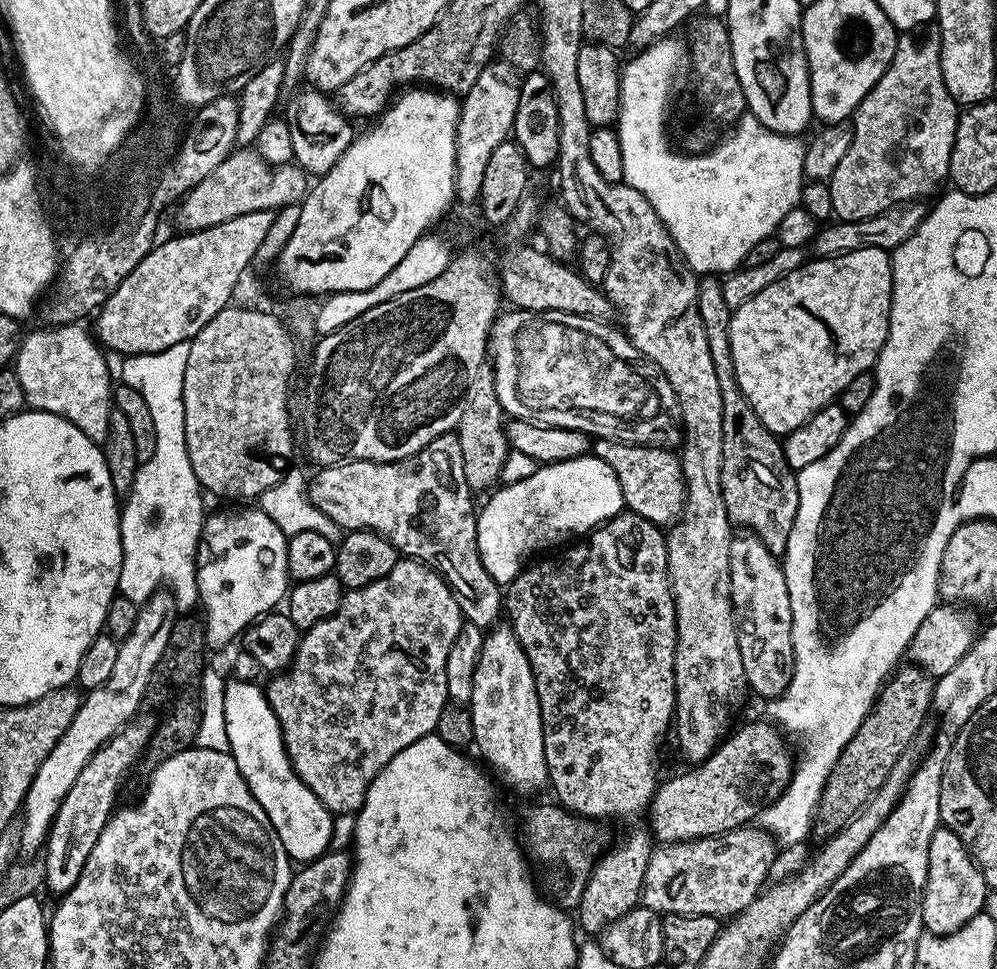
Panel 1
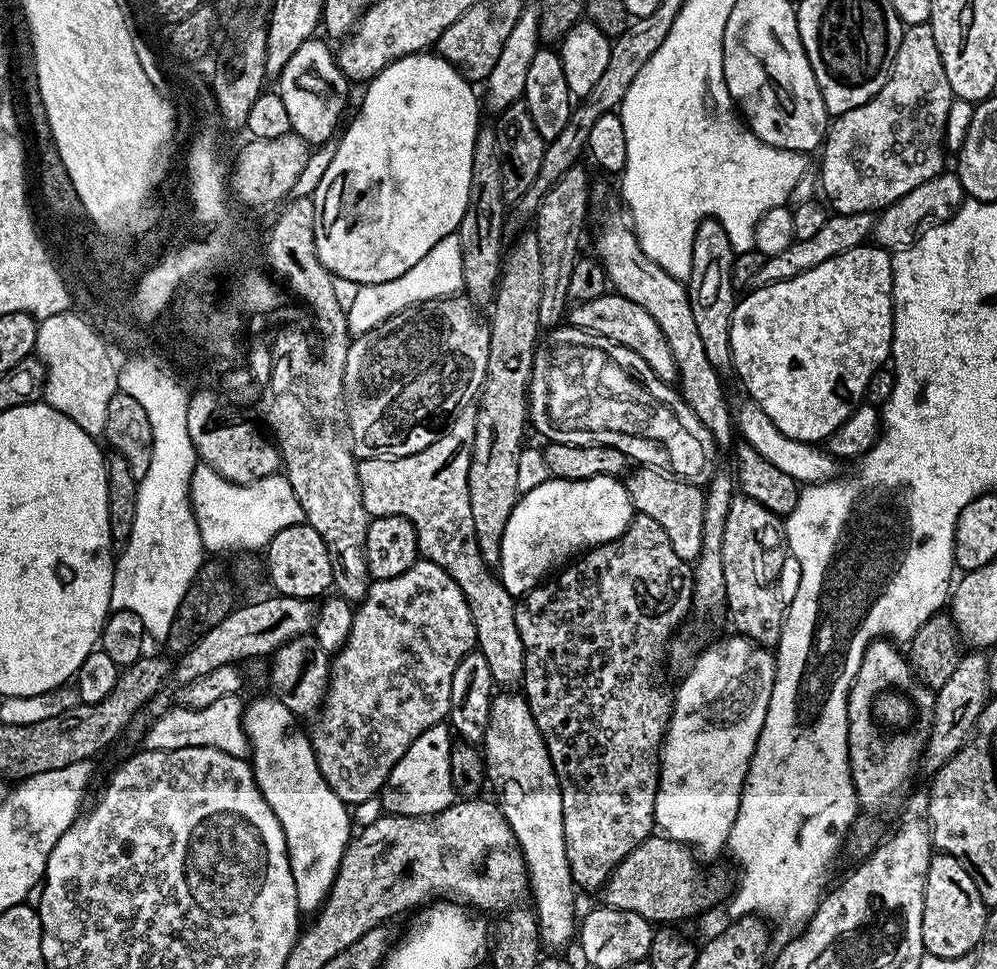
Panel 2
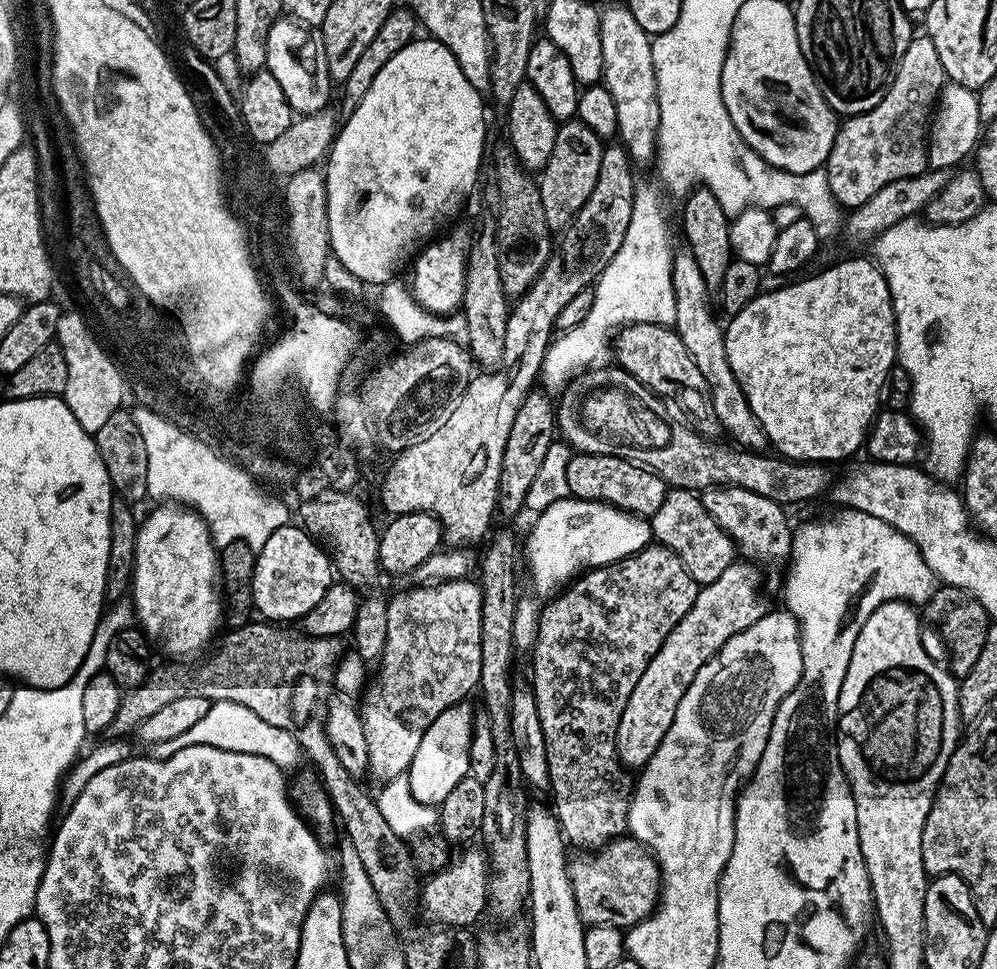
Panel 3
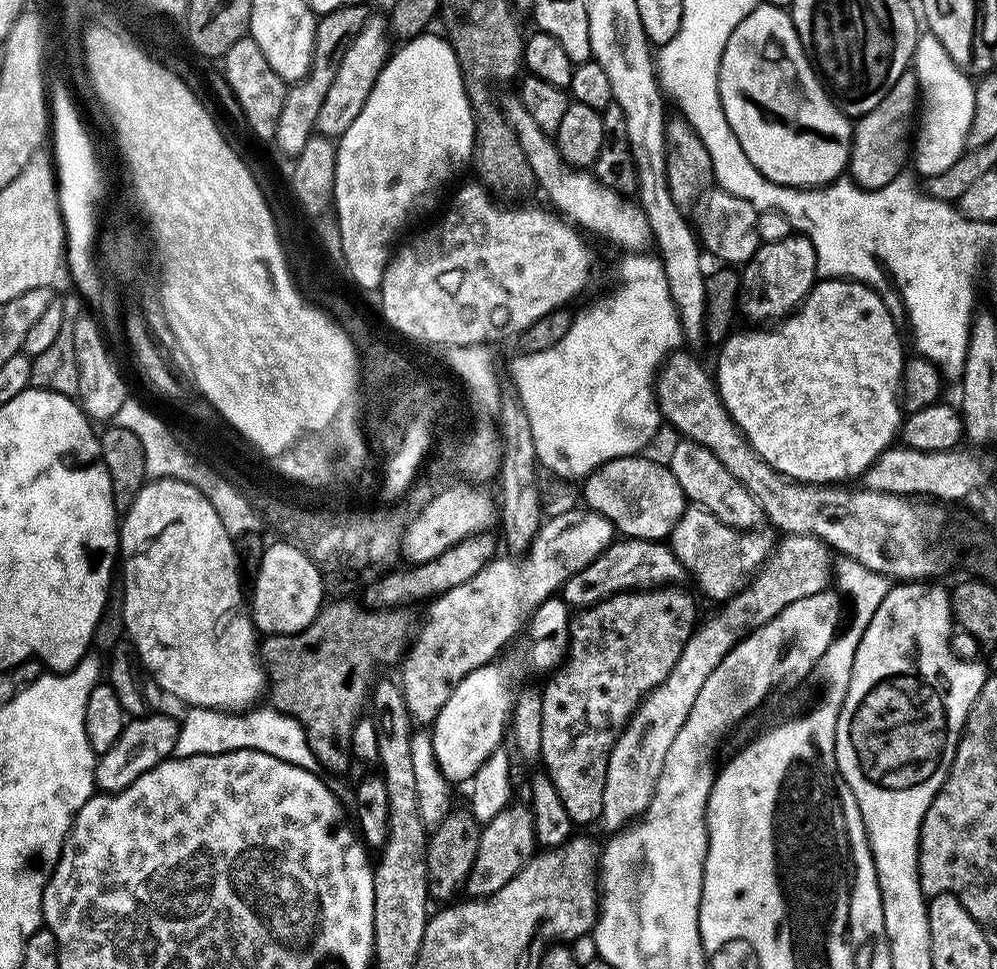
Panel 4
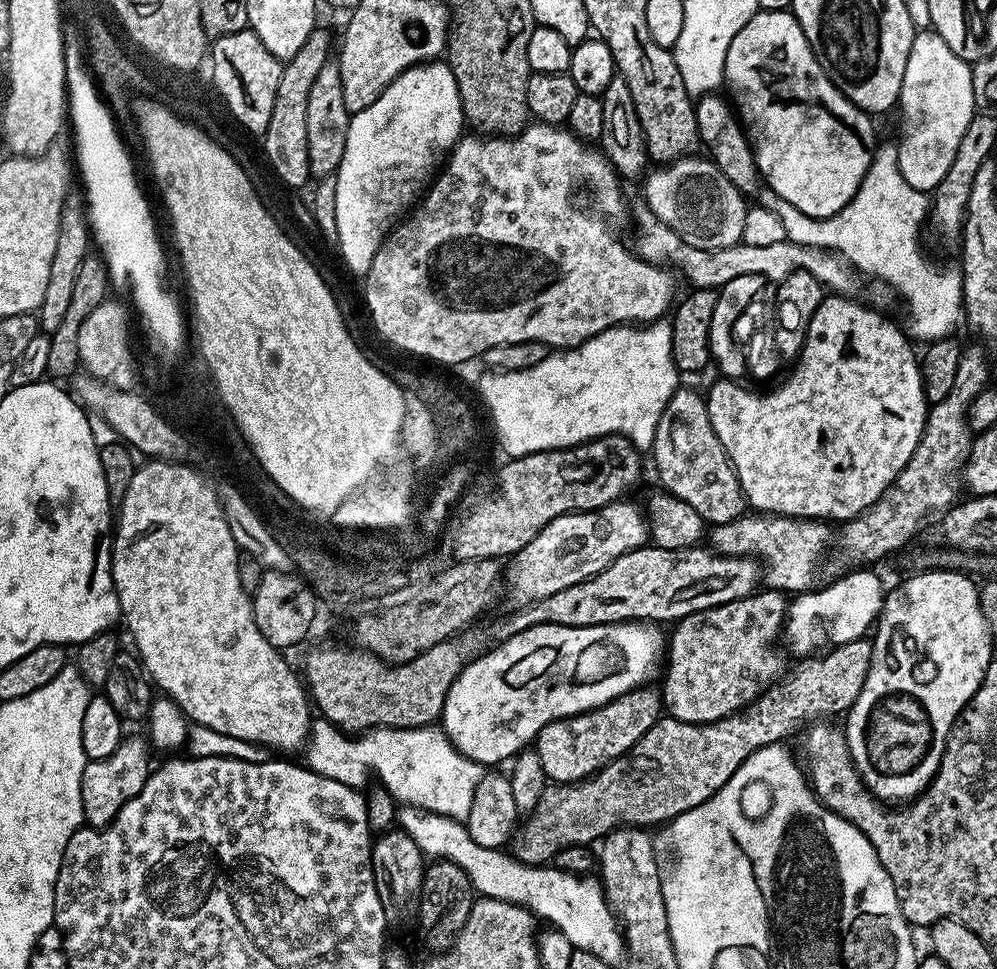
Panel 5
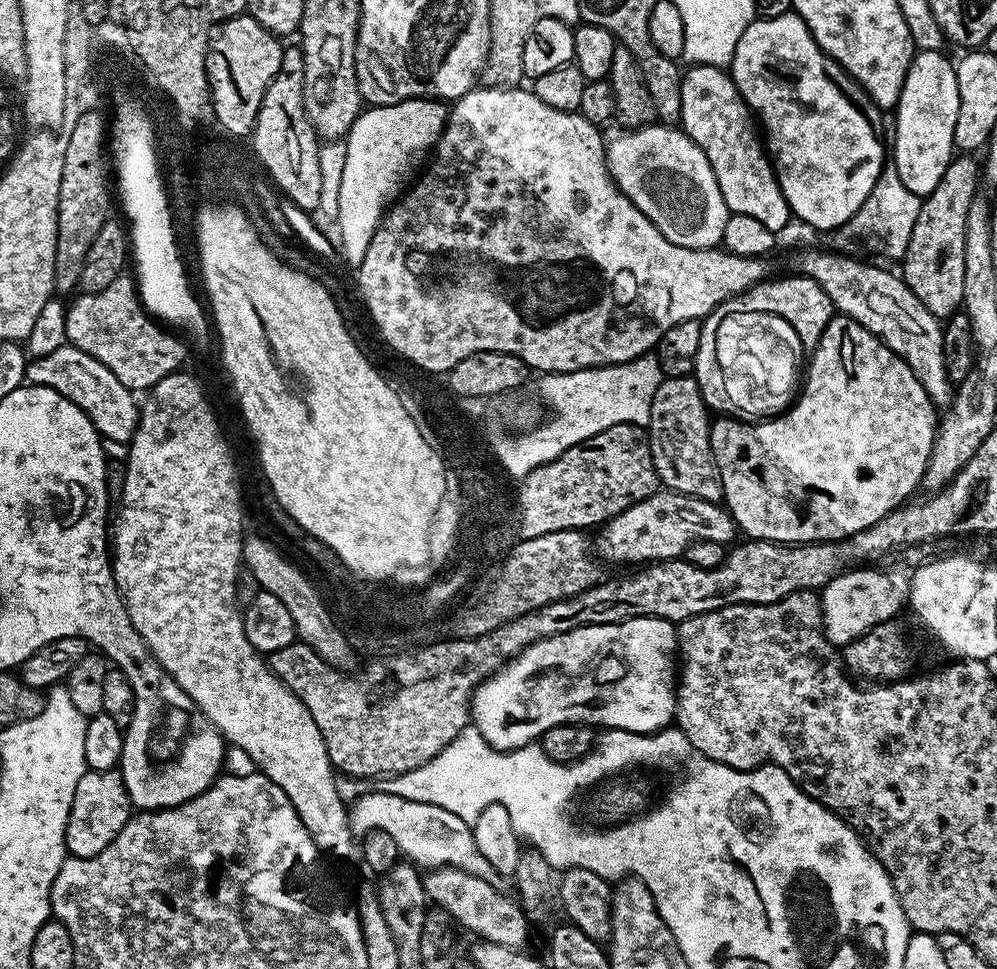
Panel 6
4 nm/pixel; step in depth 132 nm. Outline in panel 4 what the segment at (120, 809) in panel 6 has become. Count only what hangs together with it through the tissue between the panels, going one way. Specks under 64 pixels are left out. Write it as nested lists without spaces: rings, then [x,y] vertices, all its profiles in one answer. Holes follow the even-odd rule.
[[[153,714],[129,719],[124,725],[122,734],[110,750],[99,753],[96,761],[96,788],[101,793],[121,792],[130,786],[142,774],[146,774],[163,760],[169,759],[175,753],[180,725],[168,716]]]

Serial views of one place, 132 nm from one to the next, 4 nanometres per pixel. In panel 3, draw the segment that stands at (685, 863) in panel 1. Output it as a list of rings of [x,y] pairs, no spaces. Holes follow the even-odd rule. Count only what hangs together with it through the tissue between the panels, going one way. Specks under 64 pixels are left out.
[[[625,834],[595,850],[580,850],[568,862],[578,914],[585,925],[609,924],[621,930],[642,922],[660,903],[660,863],[644,845]]]

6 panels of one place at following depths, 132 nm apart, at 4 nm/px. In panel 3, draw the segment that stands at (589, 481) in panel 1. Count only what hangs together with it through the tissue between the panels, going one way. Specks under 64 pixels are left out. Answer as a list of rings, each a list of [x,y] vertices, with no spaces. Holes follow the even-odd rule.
[[[567,498],[554,501],[535,517],[522,552],[528,555],[531,591],[540,598],[555,598],[582,570],[618,562],[653,543],[651,523],[617,505],[599,500]]]

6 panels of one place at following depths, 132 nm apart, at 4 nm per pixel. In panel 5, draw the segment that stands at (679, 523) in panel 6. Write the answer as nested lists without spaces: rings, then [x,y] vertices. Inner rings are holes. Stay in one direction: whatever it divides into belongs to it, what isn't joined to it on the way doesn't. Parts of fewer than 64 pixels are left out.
[[[628,502],[554,518],[529,544],[522,546],[522,550],[511,557],[509,564],[512,565],[506,568],[506,596],[508,592],[513,605],[533,604],[535,600],[558,594],[558,590],[566,590],[566,586],[574,586],[606,570],[614,558],[645,547],[650,540],[645,513],[624,503]]]

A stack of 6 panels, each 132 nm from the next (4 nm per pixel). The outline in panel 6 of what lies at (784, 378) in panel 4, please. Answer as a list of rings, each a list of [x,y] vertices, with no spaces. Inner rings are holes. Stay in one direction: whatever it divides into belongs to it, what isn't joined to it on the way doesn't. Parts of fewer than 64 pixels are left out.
[[[833,315],[826,326],[816,348],[811,349],[806,364],[806,375],[794,403],[783,414],[761,419],[759,422],[745,422],[740,418],[716,418],[711,421],[712,457],[716,460],[716,469],[720,472],[720,481],[724,491],[723,503],[736,521],[736,527],[745,537],[754,540],[772,540],[775,544],[814,544],[825,540],[844,540],[847,536],[874,526],[886,514],[909,499],[908,496],[917,487],[921,487],[928,459],[932,456],[932,447],[936,441],[938,412],[927,396],[926,390],[901,356],[896,356],[883,341],[868,329],[848,316]]]

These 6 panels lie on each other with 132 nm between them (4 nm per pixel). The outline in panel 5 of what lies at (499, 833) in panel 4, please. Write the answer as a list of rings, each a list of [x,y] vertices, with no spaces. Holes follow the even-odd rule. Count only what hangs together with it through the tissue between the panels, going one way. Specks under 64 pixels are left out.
[[[868,638],[845,640],[848,640],[845,644],[840,644],[837,648],[829,647],[815,658],[801,659],[796,672],[789,671],[775,684],[764,689],[759,698],[752,701],[747,708],[741,708],[732,716],[709,724],[691,724],[675,720],[667,714],[661,715],[630,751],[611,760],[606,767],[588,779],[580,780],[577,784],[549,783],[542,790],[536,808],[525,815],[517,827],[510,841],[511,855],[524,864],[544,866],[555,861],[557,854],[566,848],[592,846],[603,841],[615,828],[635,826],[647,829],[648,824],[660,824],[663,820],[671,822],[683,812],[702,806],[702,802],[722,790],[722,786],[726,786],[726,782],[734,778],[738,766],[742,766],[742,762],[746,762],[750,754],[771,744],[787,741],[787,736],[794,735],[796,731],[799,733],[805,726],[821,718],[836,718],[836,715],[839,717],[847,713],[864,689],[866,674],[870,670],[872,642]]]

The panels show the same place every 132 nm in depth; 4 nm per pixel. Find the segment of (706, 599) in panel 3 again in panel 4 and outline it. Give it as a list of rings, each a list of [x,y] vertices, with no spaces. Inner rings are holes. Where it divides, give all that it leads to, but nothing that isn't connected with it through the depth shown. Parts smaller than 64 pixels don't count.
[[[806,534],[785,535],[781,540],[784,541],[781,544],[779,541],[773,547],[764,567],[738,594],[723,601],[709,620],[701,619],[697,623],[678,662],[674,662],[674,670],[670,670],[663,682],[645,696],[614,742],[608,759],[606,786],[602,790],[602,814],[599,818],[599,823],[604,824],[608,834],[615,834],[641,819],[650,806],[650,798],[666,762],[666,754],[674,738],[678,738],[678,730],[682,730],[682,722],[686,722],[690,706],[694,706],[694,698],[698,698],[698,690],[702,690],[706,678],[714,674],[714,666],[718,666],[728,651],[755,628],[761,628],[782,614],[790,602],[798,602],[798,598],[810,598],[810,594],[818,594],[829,587],[834,576],[834,556],[828,545],[816,536]]]

